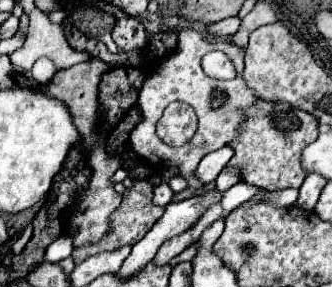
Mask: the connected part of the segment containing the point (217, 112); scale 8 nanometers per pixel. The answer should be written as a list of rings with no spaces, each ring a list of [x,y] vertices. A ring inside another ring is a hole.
[[[186,29],[186,31],[180,31],[178,33],[178,49],[174,55],[170,55],[168,59],[164,59],[160,63],[160,67],[144,81],[142,89],[140,89],[140,97],[138,97],[138,105],[142,109],[142,123],[138,123],[134,127],[134,131],[130,133],[130,143],[132,143],[132,149],[140,155],[141,158],[148,160],[152,164],[159,165],[163,168],[174,167],[180,171],[180,175],[186,179],[188,187],[180,193],[174,195],[174,201],[182,201],[182,199],[188,199],[192,195],[196,195],[196,191],[204,187],[202,181],[194,175],[200,159],[206,155],[206,153],[212,153],[220,147],[224,147],[226,143],[230,143],[230,139],[238,137],[240,129],[242,127],[242,121],[246,119],[244,111],[248,107],[252,107],[258,99],[254,95],[254,91],[250,91],[242,79],[242,73],[244,71],[244,59],[240,57],[238,53],[238,47],[232,45],[232,43],[226,43],[226,41],[218,41],[218,43],[206,43],[196,31],[192,29]],[[208,51],[224,51],[230,61],[234,63],[236,67],[236,79],[232,81],[220,81],[220,79],[212,79],[208,77],[202,67],[200,67],[200,61],[202,57],[208,53]],[[172,101],[182,101],[182,103],[188,103],[190,107],[194,107],[196,115],[198,115],[198,129],[194,133],[194,137],[182,145],[182,147],[170,147],[166,143],[162,143],[160,139],[156,139],[156,133],[154,133],[154,127],[156,127],[156,121],[158,117],[162,117],[164,109],[172,103]]]

